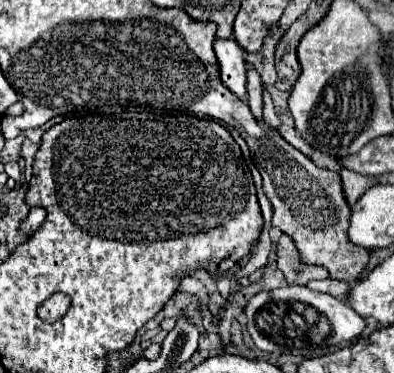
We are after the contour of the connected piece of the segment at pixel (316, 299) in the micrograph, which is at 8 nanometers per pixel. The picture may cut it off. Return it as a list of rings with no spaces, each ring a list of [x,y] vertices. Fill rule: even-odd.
[[[282,287],[274,291],[256,293],[244,307],[246,327],[260,351],[270,351],[278,355],[300,355],[300,357],[318,357],[330,351],[338,351],[350,345],[366,327],[366,321],[358,317],[344,301],[334,299],[326,293],[310,291],[308,287]],[[296,305],[296,307],[284,307]],[[316,313],[316,319],[314,319]]]

